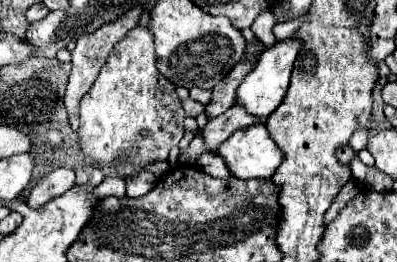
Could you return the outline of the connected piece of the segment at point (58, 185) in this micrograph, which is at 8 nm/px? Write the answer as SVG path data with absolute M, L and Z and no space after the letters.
M56 168L46 178L42 178L38 182L38 186L32 188L32 194L30 194L30 198L28 198L26 204L30 208L40 208L40 206L46 204L46 200L64 194L74 184L76 184L74 170L70 170L70 168Z

